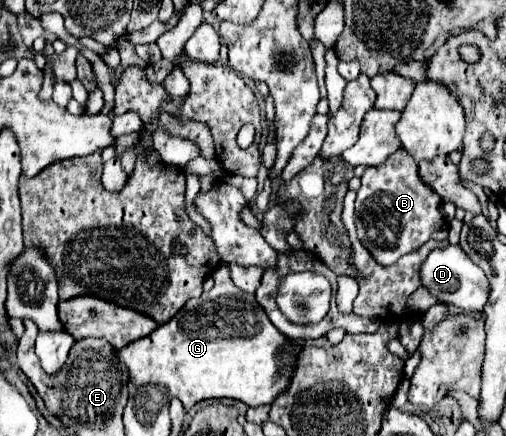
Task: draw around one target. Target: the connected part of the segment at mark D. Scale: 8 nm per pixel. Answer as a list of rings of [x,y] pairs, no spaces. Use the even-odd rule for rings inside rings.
[[[446,246],[446,248],[434,248],[428,258],[422,262],[420,268],[420,284],[438,298],[438,302],[452,304],[464,312],[468,310],[482,310],[484,302],[488,300],[490,286],[486,280],[486,274],[482,268],[478,268],[460,246]]]

